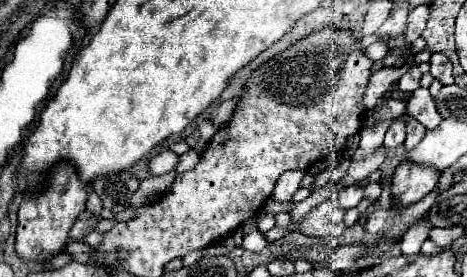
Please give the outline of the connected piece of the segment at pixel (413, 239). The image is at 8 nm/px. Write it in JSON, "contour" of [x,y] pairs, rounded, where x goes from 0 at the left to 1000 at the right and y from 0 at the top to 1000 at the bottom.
{"contour":[[[901,787],[893,794],[859,859],[859,910],[876,931],[889,931],[901,903],[901,881],[914,866],[914,845],[919,845],[919,794],[914,787]]]}

